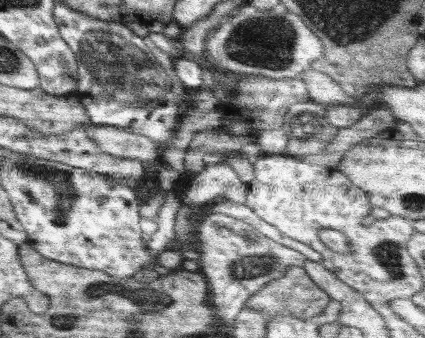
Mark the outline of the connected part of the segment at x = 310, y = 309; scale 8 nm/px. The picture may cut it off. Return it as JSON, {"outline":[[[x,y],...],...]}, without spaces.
{"outline":[[[291,267],[281,279],[273,280],[263,286],[259,292],[256,292],[245,302],[243,307],[251,307],[257,311],[263,311],[265,313],[265,322],[277,315],[291,315],[303,320],[319,315],[327,307],[327,303],[331,299],[330,296],[313,283],[313,280],[305,273],[303,267]]]}

